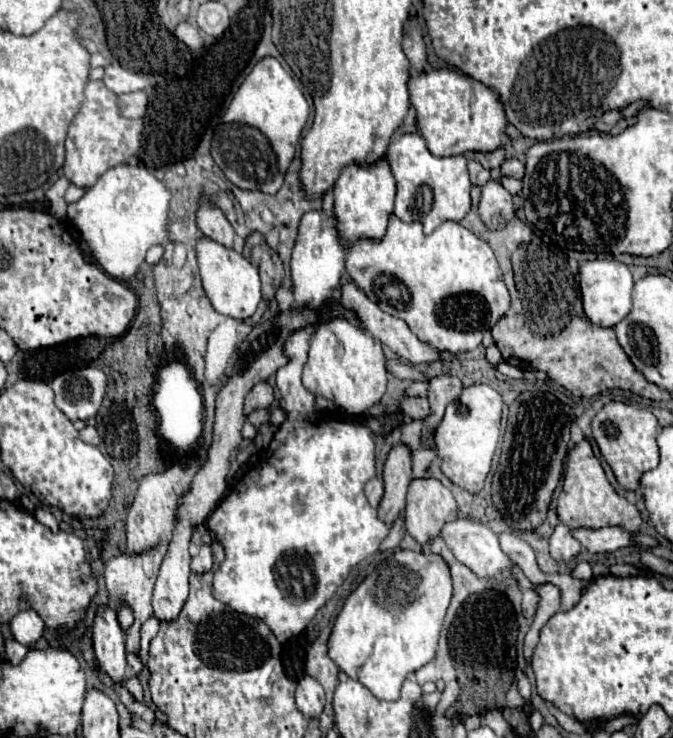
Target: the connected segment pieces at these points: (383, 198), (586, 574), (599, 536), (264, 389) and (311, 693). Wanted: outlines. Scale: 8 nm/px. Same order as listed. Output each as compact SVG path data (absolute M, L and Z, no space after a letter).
M386 157L370 163L370 165L358 165L352 163L342 169L338 181L334 183L334 215L338 217L342 231L342 237L352 245L360 237L372 237L382 239L388 225L388 215L394 209L394 197L396 197L396 183L394 175L390 175L390 165L386 163Z
M586 561L576 563L576 567L572 569L572 575L578 577L578 579L584 579L584 581L590 581L592 579L592 567L590 567L590 563L586 563Z
M602 527L602 529L574 529L572 535L590 553L608 553L622 547L634 545L634 535L622 527Z
M258 383L250 389L244 401L244 415L250 415L254 409L268 409L274 401L274 391L268 383Z
M302 677L298 681L298 689L296 689L296 705L302 711L302 715L310 721L310 719L318 719L322 709L324 709L324 689L322 685L312 679L312 677Z

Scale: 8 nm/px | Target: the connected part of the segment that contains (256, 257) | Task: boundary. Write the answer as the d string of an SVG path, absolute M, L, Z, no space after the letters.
M252 233L246 239L242 255L246 259L250 259L250 263L254 263L258 267L258 271L260 271L262 299L264 301L272 301L274 293L280 287L282 277L284 277L284 265L280 261L278 253L268 247L268 243L264 241L262 233Z

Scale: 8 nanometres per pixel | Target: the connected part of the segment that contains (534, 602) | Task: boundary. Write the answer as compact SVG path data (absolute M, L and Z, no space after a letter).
M526 589L526 591L524 591L522 609L524 609L524 615L526 615L526 617L534 617L534 613L536 613L536 609L538 609L538 601L540 601L540 597L538 597L538 593L536 593L534 589Z

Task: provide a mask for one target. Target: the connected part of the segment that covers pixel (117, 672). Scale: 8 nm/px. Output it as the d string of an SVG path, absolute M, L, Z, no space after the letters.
M100 605L92 625L92 641L96 659L102 671L114 681L126 679L126 653L124 653L124 631L118 623L116 609L112 605Z

